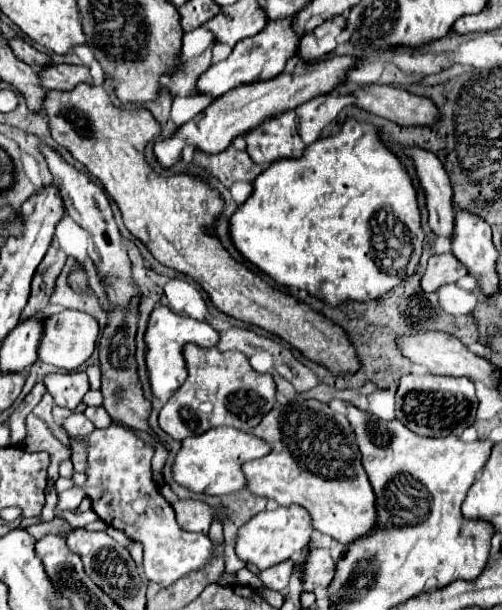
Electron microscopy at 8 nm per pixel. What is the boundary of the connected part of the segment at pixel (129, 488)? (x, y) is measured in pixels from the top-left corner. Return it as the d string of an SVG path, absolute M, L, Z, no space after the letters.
M110 424L108 428L94 428L88 436L86 436L86 460L88 460L88 468L86 468L86 484L84 486L74 486L66 492L60 494L62 502L58 500L56 510L74 510L76 504L80 504L84 498L88 498L92 502L92 510L98 514L100 520L104 520L108 526L122 530L132 544L134 542L142 542L144 546L144 576L158 584L160 588L166 588L170 584L174 584L178 578L182 578L191 571L202 569L216 554L223 554L225 545L214 545L208 536L204 534L190 534L178 528L176 518L174 518L174 508L172 504L160 494L160 488L156 486L154 478L152 478L152 468L150 468L150 460L154 454L154 446L144 442L142 438L138 438L130 428L118 426L118 424Z

